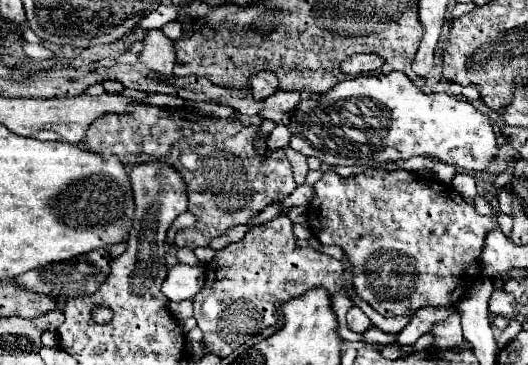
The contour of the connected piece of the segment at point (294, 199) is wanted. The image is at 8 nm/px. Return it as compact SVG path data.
M303 184L303 186L297 186L293 190L293 194L289 194L283 202L281 202L281 212L285 214L289 208L295 208L295 206L303 206L307 208L307 204L313 200L313 188L309 184Z

